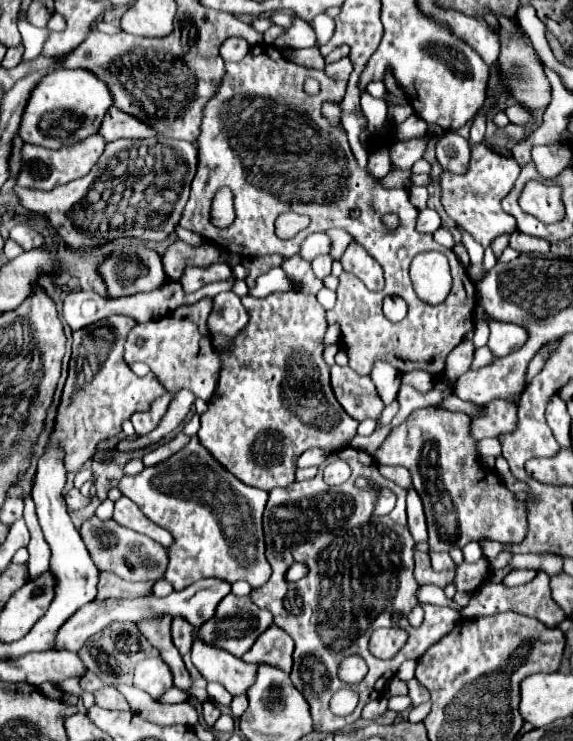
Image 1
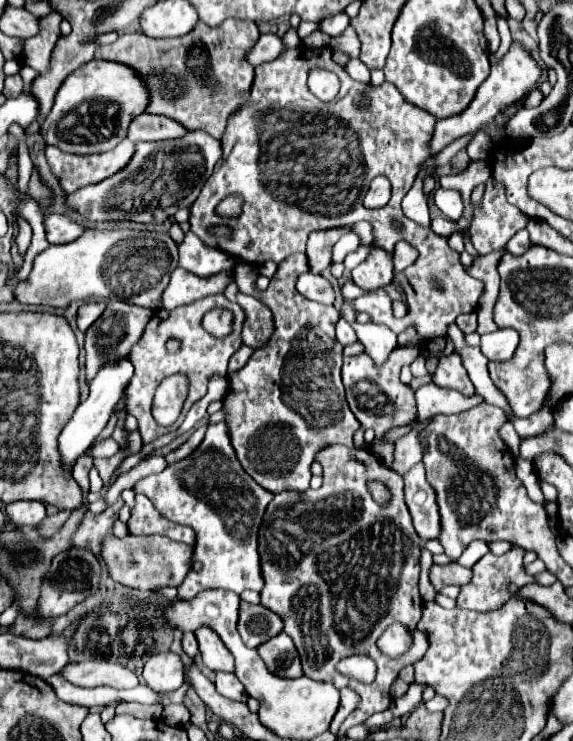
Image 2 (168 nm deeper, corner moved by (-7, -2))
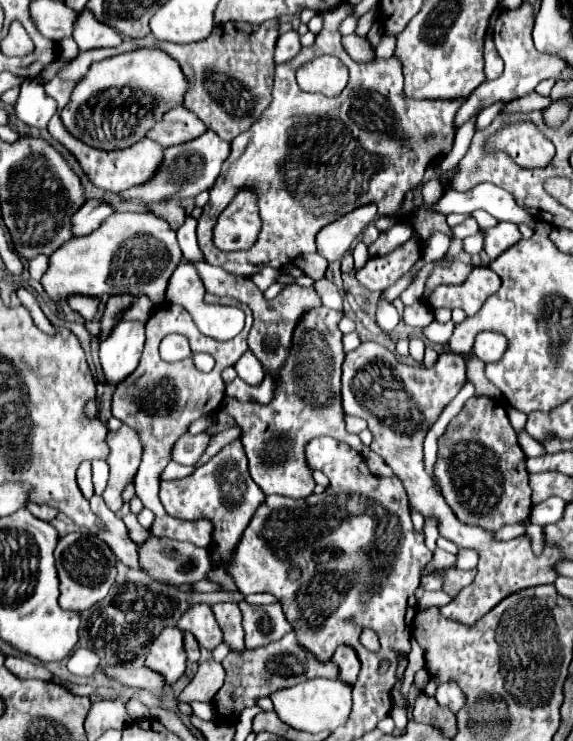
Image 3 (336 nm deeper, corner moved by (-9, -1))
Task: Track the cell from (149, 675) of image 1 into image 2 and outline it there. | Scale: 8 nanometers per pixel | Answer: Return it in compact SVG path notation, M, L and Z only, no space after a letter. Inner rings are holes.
M158 652L146 660L142 676L154 692L174 692L184 684L184 666L178 654Z

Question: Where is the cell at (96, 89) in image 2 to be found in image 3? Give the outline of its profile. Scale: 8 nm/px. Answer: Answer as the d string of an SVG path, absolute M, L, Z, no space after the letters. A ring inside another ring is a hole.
M156 47L136 49L94 63L88 75L78 81L60 117L76 139L96 149L126 149L138 143L166 111L182 105L188 89L190 81L174 57Z

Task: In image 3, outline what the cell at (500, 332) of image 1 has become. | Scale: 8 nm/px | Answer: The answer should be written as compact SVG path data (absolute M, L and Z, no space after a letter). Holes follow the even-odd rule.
M484 331L476 337L472 355L476 355L484 363L494 363L504 355L504 349L506 349L506 341L504 337L500 337L500 333Z

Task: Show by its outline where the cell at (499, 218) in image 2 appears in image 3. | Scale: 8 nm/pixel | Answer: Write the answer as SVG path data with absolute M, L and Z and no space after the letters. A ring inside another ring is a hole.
M498 223L494 229L484 229L484 237L486 237L484 251L488 253L490 259L496 259L508 247L512 247L522 239L518 225L512 225L512 223Z

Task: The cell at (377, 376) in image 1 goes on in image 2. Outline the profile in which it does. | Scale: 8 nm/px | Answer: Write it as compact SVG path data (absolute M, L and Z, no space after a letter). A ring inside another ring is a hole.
M344 303L341 310L341 317L347 320L356 334L358 340L364 346L364 352L372 358L374 366L382 366L388 362L388 356L396 350L398 342L396 342L396 334L392 330L386 330L386 326L378 326L378 324L364 324L361 326L355 319L354 310Z

